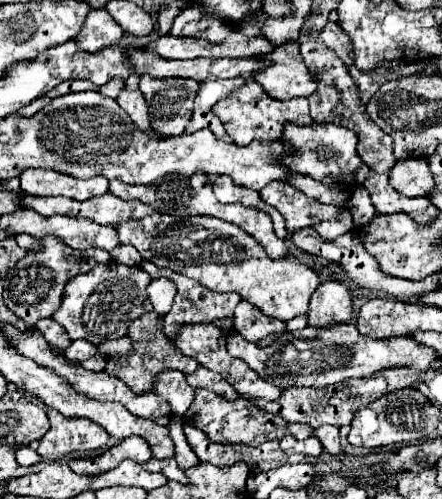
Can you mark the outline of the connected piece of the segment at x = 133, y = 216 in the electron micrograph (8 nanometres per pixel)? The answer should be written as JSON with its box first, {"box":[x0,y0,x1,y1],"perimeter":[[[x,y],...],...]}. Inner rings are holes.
{"box":[20,192,320,322],"perimeter":[[[110,192],[102,196],[94,196],[92,200],[64,200],[64,196],[56,198],[40,198],[24,194],[20,200],[22,208],[34,210],[40,216],[80,216],[88,218],[96,224],[110,224],[118,232],[120,244],[132,244],[140,256],[148,262],[154,262],[160,268],[170,268],[188,278],[198,280],[206,288],[214,292],[236,292],[242,300],[256,306],[266,316],[278,318],[282,322],[292,320],[306,312],[308,300],[312,292],[318,288],[320,280],[316,280],[316,272],[294,258],[288,260],[272,260],[266,256],[264,248],[248,236],[236,224],[228,224],[210,216],[184,216],[174,218],[168,214],[156,212],[152,206],[140,200],[120,200]]]}

